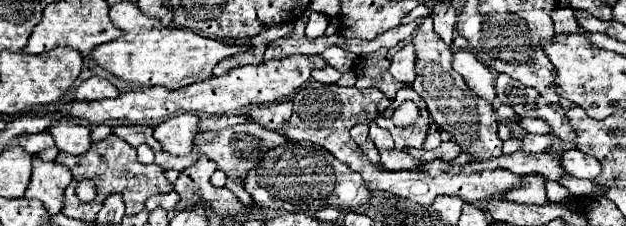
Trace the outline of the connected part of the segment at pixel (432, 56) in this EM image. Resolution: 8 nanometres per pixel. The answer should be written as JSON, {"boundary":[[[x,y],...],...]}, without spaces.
{"boundary":[[[423,18],[417,34],[413,36],[413,46],[415,46],[415,72],[417,78],[411,84],[413,90],[425,100],[427,110],[435,124],[439,124],[441,130],[451,134],[451,140],[455,140],[463,152],[471,154],[473,162],[481,160],[491,160],[495,156],[501,156],[503,140],[497,136],[497,114],[491,104],[475,96],[465,80],[451,68],[453,60],[453,48],[443,44],[439,36],[435,36],[433,30],[433,20]]]}

